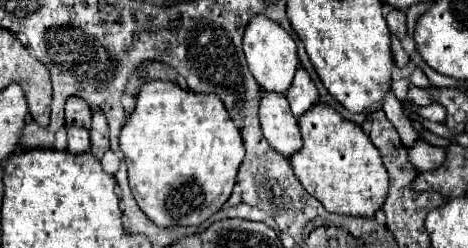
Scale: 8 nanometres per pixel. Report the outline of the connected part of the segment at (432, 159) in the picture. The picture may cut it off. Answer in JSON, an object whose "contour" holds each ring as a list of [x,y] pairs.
{"contour":[[[421,140],[413,148],[409,148],[409,160],[419,172],[439,168],[445,162],[445,156],[447,156],[445,148],[437,148],[437,146],[421,142]]]}

